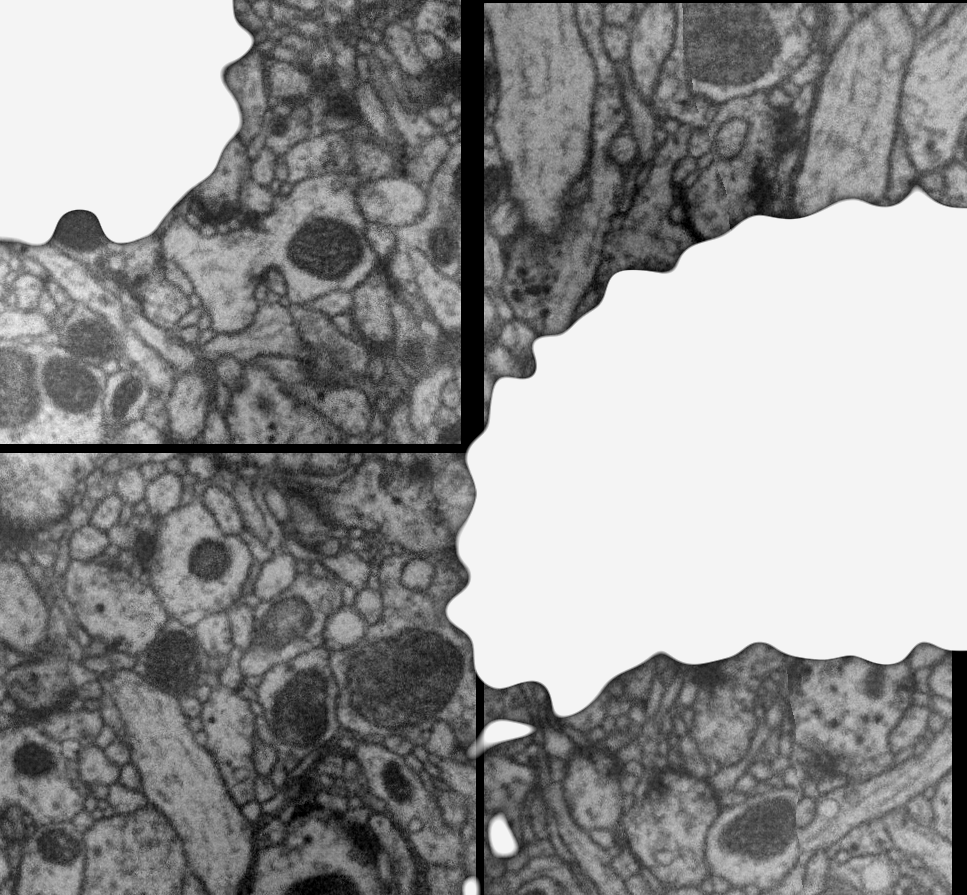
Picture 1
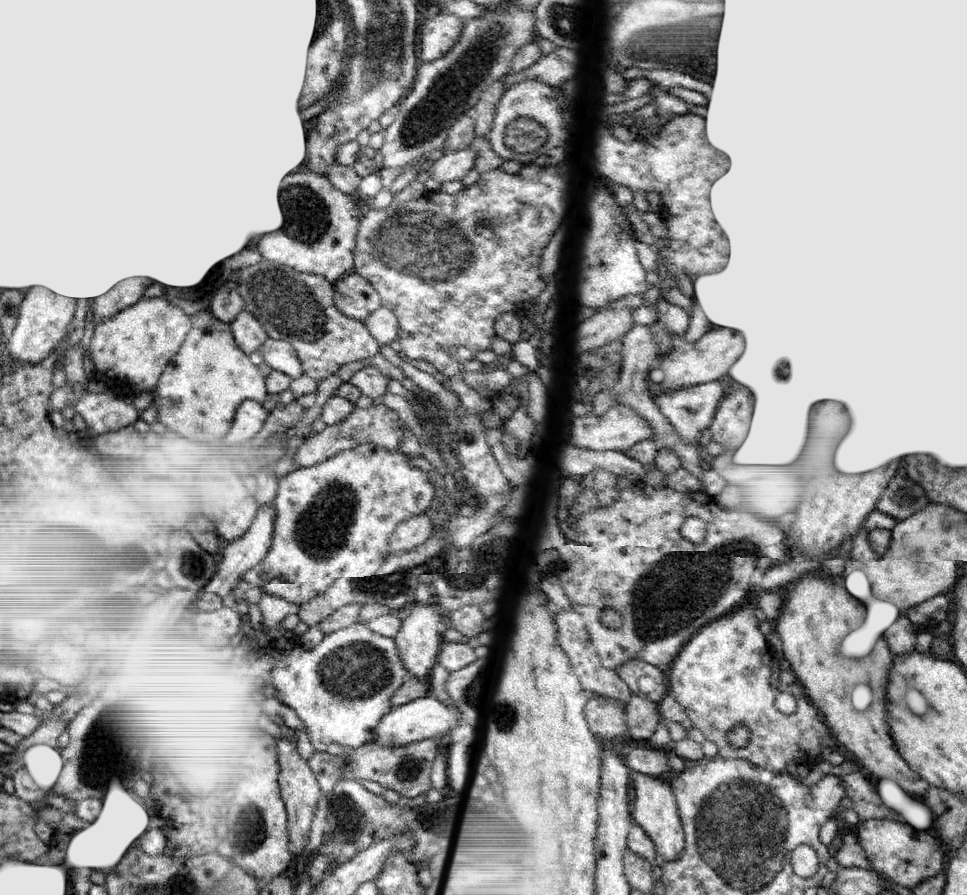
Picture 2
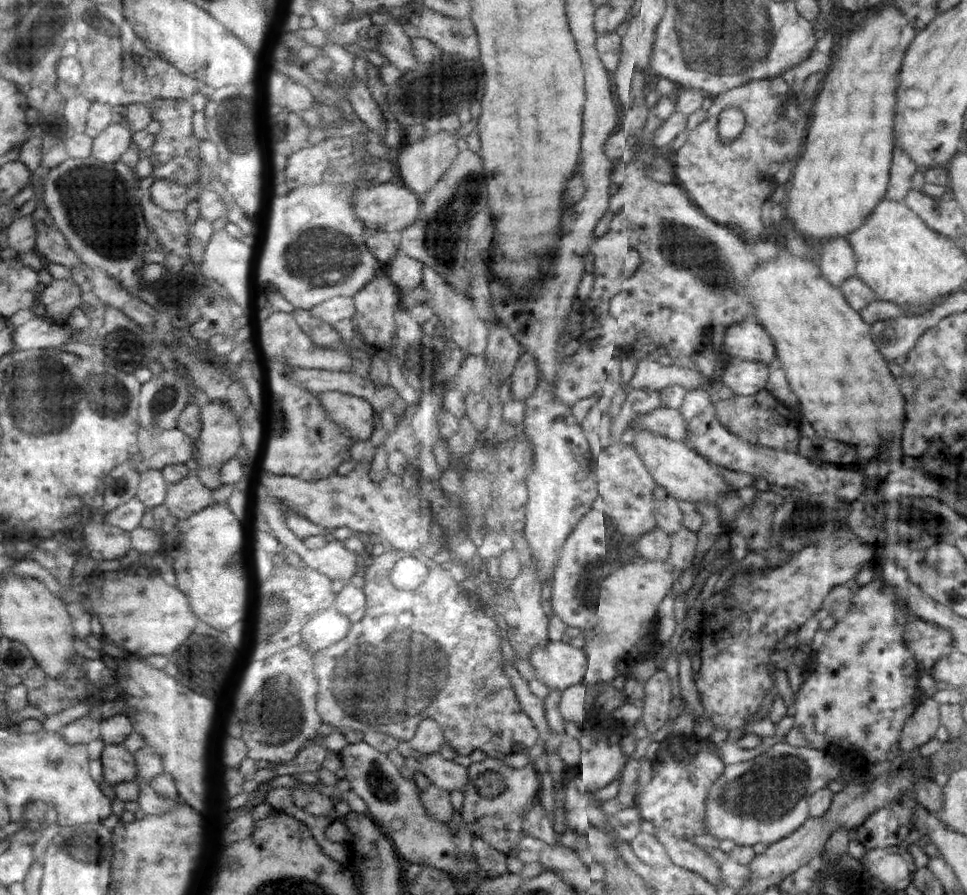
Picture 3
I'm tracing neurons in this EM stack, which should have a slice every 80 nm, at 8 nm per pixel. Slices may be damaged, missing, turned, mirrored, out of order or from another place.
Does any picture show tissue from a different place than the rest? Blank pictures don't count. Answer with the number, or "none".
none

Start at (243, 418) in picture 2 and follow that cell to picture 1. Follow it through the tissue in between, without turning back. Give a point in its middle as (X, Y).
(228, 514)

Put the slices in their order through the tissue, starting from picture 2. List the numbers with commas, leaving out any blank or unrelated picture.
2, 3, 1

